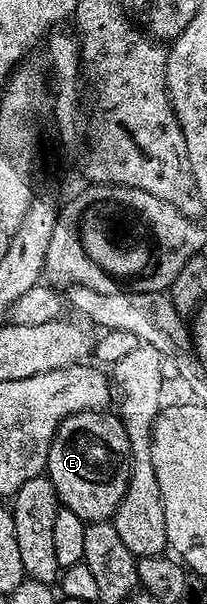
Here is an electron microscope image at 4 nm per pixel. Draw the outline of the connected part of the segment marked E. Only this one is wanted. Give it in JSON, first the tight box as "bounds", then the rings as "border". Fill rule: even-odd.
{"bounds":[46,410,128,524],"border":[[[87,410],[74,414],[56,429],[50,444],[46,477],[52,481],[61,507],[87,524],[107,522],[115,515],[119,504],[114,504],[114,496],[121,496],[122,488],[96,488],[96,472],[100,466],[108,464],[116,450],[128,453],[128,437],[120,423],[120,415],[108,410]]]}

